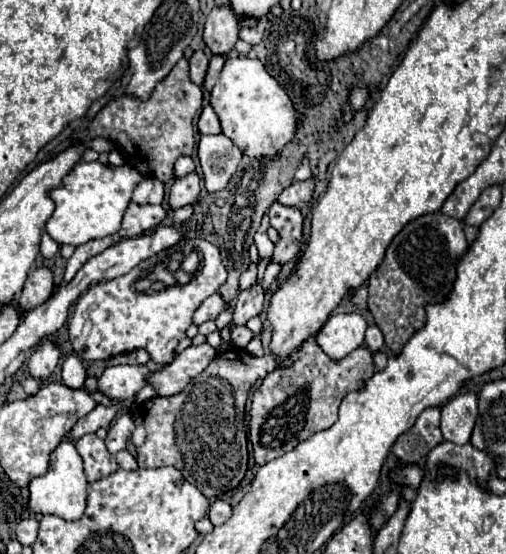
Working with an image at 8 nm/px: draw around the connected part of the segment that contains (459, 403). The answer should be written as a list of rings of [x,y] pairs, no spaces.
[[[457,394],[441,408],[441,432],[447,442],[467,444],[477,418],[477,394]]]

